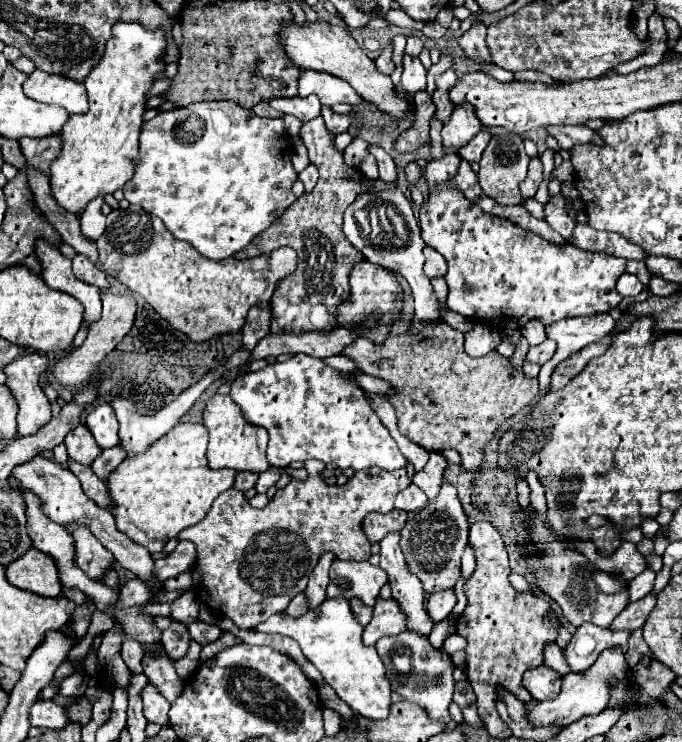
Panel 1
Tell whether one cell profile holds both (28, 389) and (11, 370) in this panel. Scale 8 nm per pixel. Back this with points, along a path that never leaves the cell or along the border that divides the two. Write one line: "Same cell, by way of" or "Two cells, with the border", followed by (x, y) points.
Same cell, by way of (22, 378)

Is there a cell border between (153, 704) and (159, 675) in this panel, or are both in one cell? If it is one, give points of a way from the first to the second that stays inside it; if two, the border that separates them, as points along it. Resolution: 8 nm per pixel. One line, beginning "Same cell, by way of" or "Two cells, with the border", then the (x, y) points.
Two cells, with the border (149, 682), (154, 687), (156, 687), (156, 689), (159, 690), (160, 695), (163, 695), (168, 700), (168, 703), (171, 704)

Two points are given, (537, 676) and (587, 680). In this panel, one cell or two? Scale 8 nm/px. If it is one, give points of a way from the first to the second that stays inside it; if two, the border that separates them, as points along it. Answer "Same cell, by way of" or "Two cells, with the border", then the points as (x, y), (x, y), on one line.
Two cells, with the border (533, 701), (540, 702), (555, 699), (560, 694), (561, 680), (563, 676)

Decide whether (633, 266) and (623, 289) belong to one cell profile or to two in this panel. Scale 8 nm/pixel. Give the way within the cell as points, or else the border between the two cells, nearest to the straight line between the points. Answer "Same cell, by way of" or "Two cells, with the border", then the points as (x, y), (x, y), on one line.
Two cells, with the border (626, 272), (633, 273), (634, 275), (636, 275), (636, 277), (638, 277), (638, 279), (644, 284), (644, 287), (646, 289)

